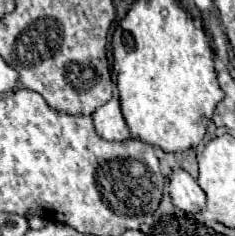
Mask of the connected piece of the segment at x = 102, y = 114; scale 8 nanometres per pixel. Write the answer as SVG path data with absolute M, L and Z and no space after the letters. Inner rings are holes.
M117 96L111 98L107 104L103 104L99 110L95 110L93 120L95 120L97 134L101 138L107 138L107 140L127 140L127 138L131 138L129 126L123 118L123 112L121 112L121 102L119 102Z

